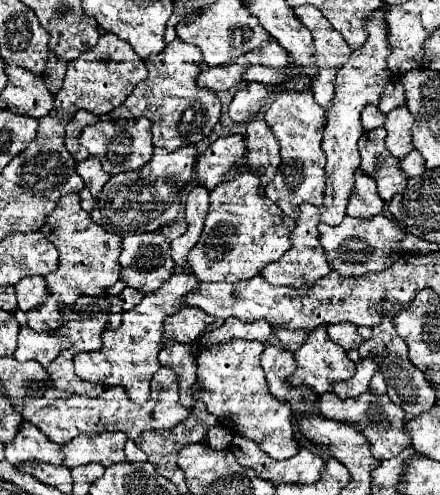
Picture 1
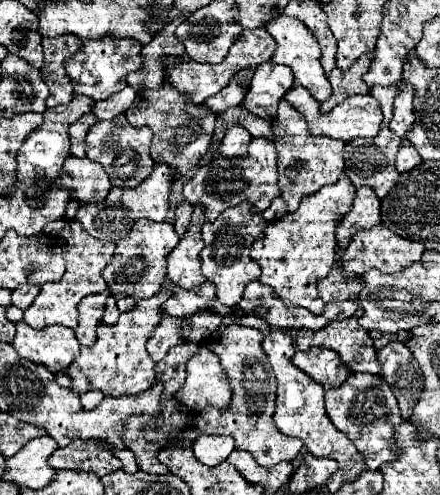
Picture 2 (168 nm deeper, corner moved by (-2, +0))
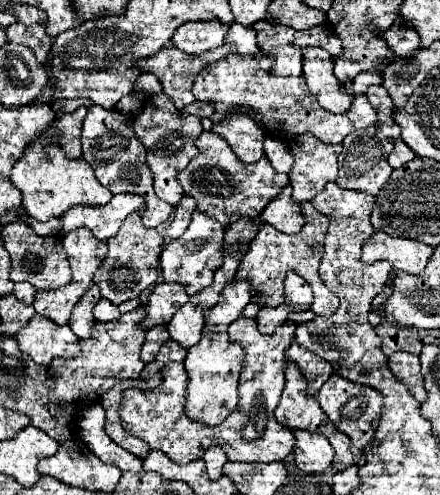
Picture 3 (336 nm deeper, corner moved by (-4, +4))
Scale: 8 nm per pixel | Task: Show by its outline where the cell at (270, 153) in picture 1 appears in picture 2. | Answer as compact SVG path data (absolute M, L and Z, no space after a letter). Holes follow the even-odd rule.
M253 139L249 143L247 157L217 157L217 149L213 149L213 157L209 165L199 167L193 177L183 185L183 197L191 205L201 205L205 211L207 221L215 221L225 209L235 207L243 201L251 203L255 213L265 211L275 197L279 197L277 185L277 149L273 141L267 139Z

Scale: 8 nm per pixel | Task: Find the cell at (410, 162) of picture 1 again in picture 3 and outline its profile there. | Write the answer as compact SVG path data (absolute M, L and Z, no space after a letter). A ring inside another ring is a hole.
M399 139L399 141L395 143L393 153L389 155L389 165L391 165L393 169L397 169L397 167L401 167L401 165L413 161L413 159L415 159L415 153L405 145L403 139Z

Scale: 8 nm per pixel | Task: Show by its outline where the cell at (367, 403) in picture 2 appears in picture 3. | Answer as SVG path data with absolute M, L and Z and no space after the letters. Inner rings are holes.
M331 375L317 393L317 401L333 425L351 437L353 443L353 457L357 465L365 465L365 447L373 445L375 431L379 427L381 411L383 411L383 395L369 385L353 383L341 375Z

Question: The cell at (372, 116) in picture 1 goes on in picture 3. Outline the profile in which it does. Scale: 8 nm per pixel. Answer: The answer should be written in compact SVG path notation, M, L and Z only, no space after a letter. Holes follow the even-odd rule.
M259 53L259 57L225 57L217 65L205 67L197 81L193 83L193 95L197 101L215 101L215 115L211 117L215 123L223 121L227 111L231 107L251 107L255 109L265 125L265 133L269 137L285 139L295 137L297 133L311 131L319 141L323 143L341 143L349 133L365 129L377 121L377 111L371 107L369 99L365 95L357 95L351 101L351 109L345 113L329 113L321 109L313 93L309 91L303 77L273 77L269 73L273 65L273 59L265 53Z

